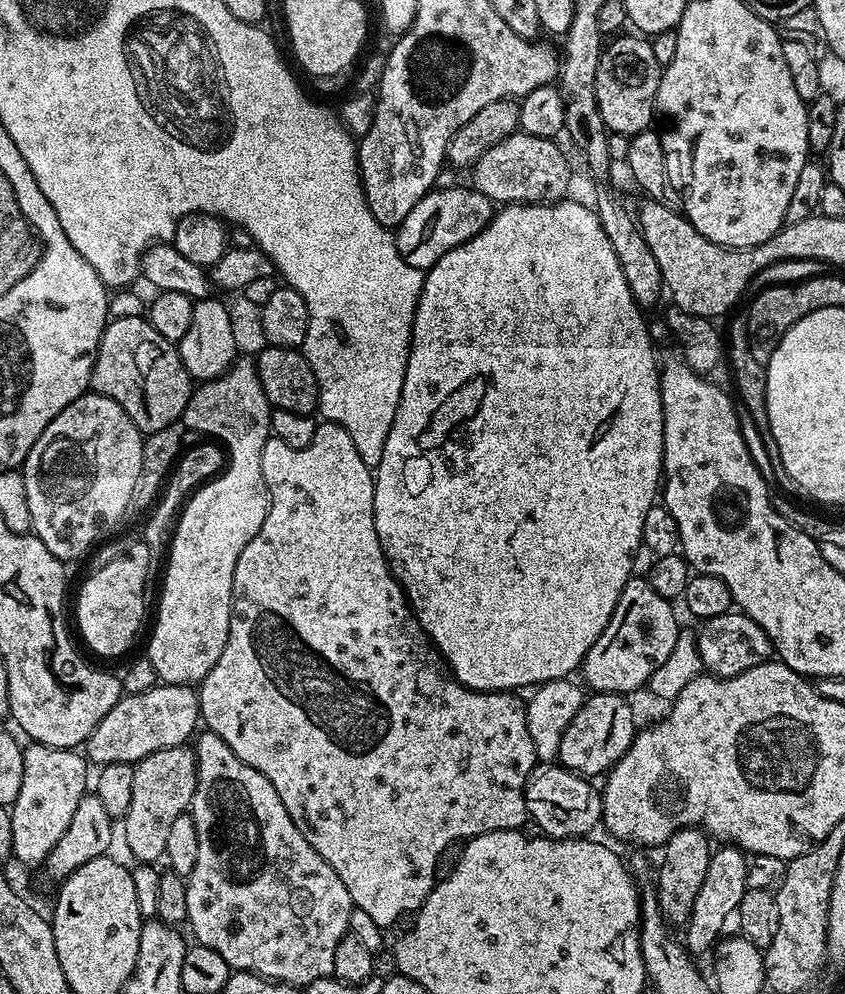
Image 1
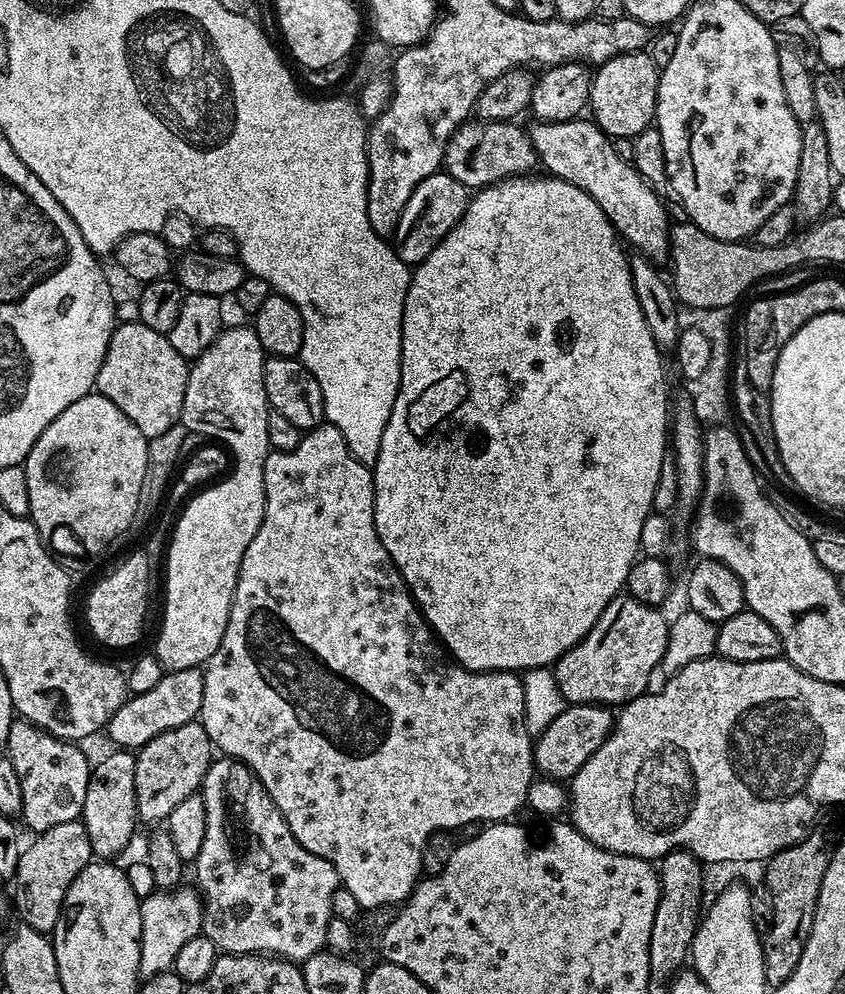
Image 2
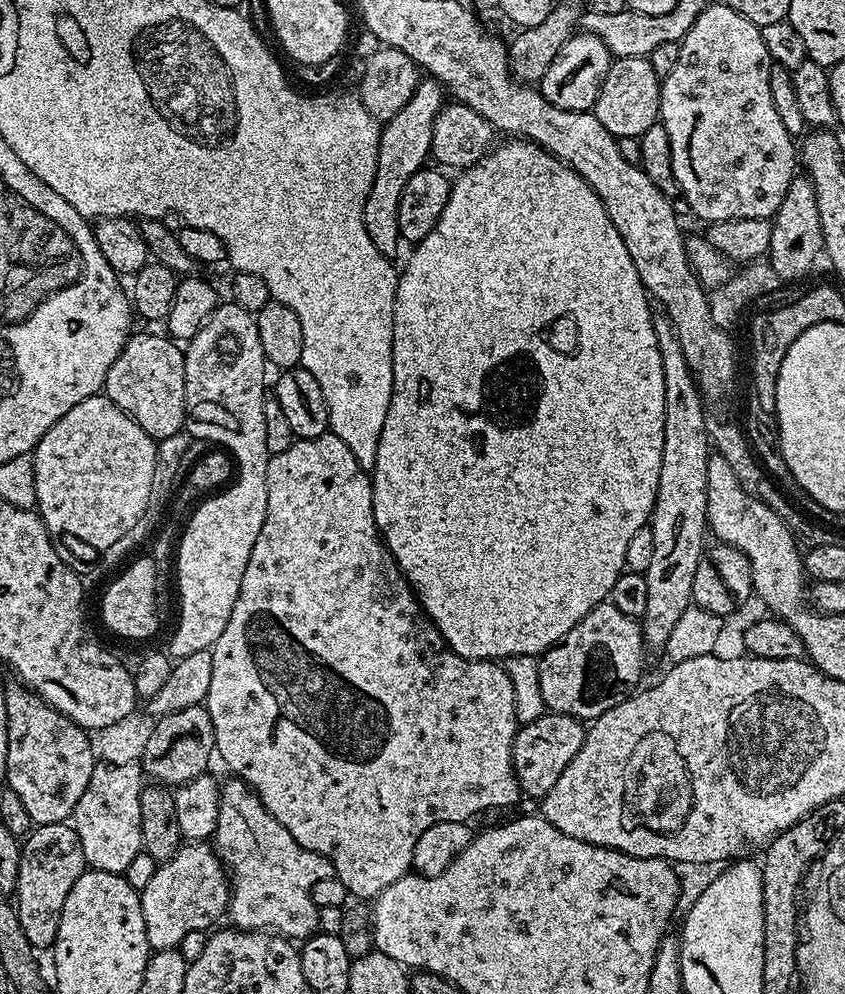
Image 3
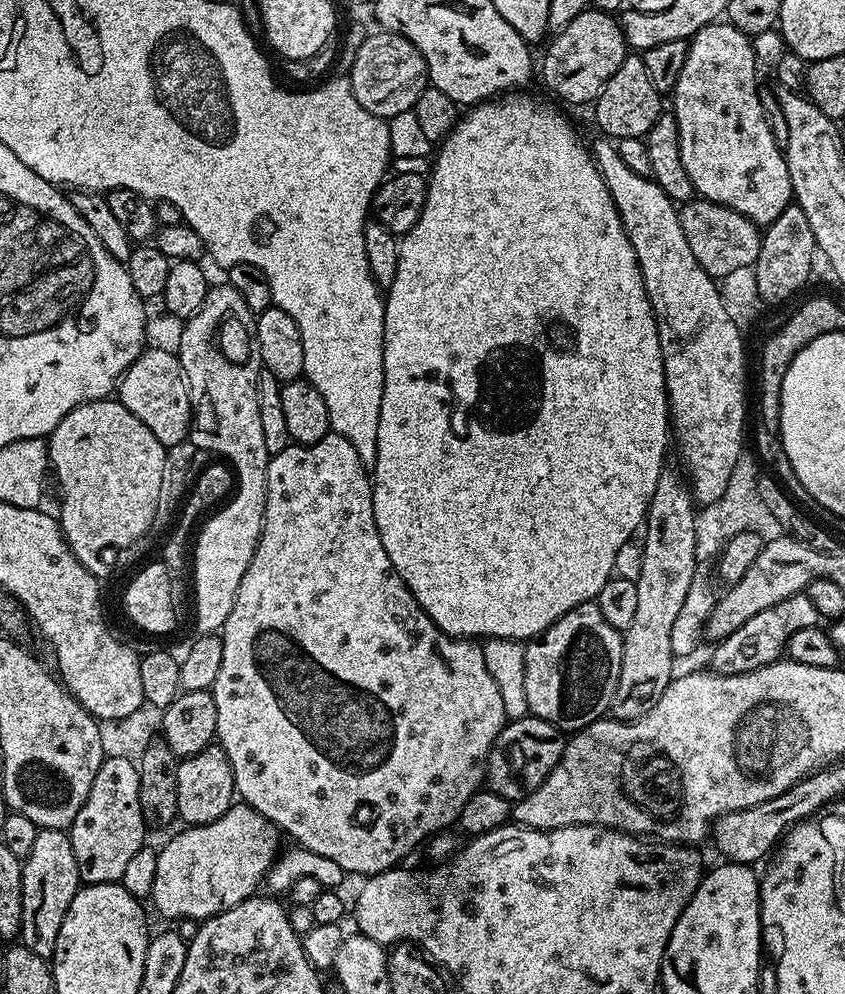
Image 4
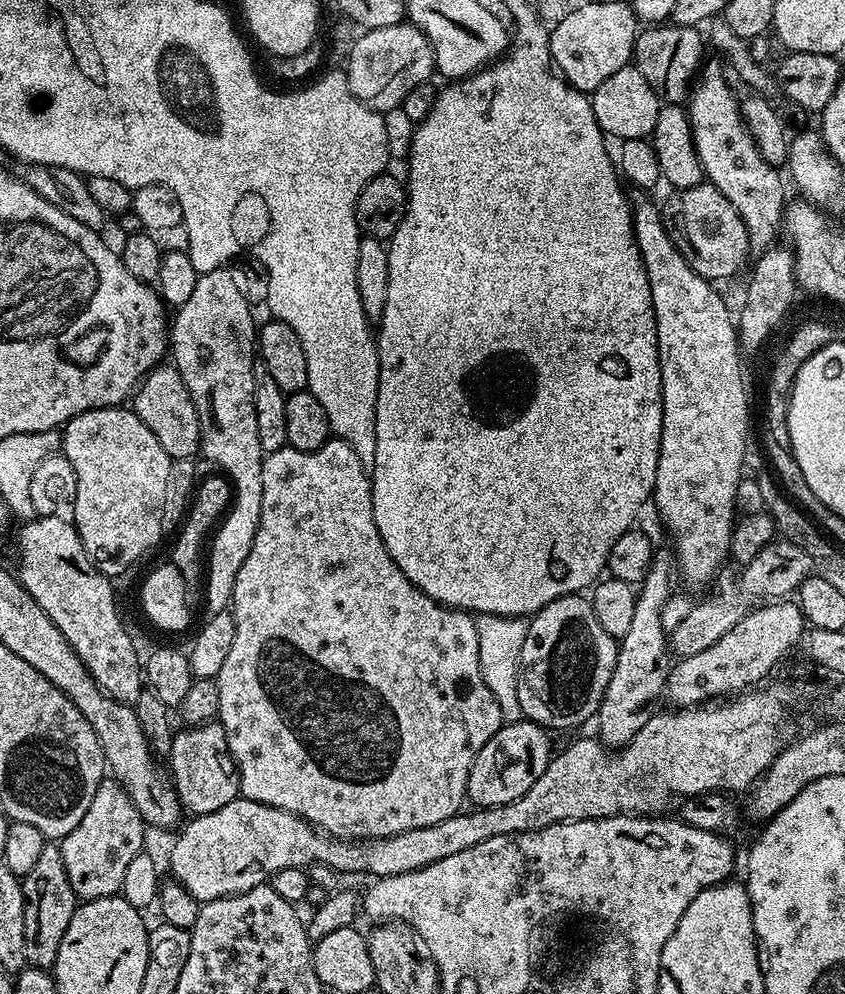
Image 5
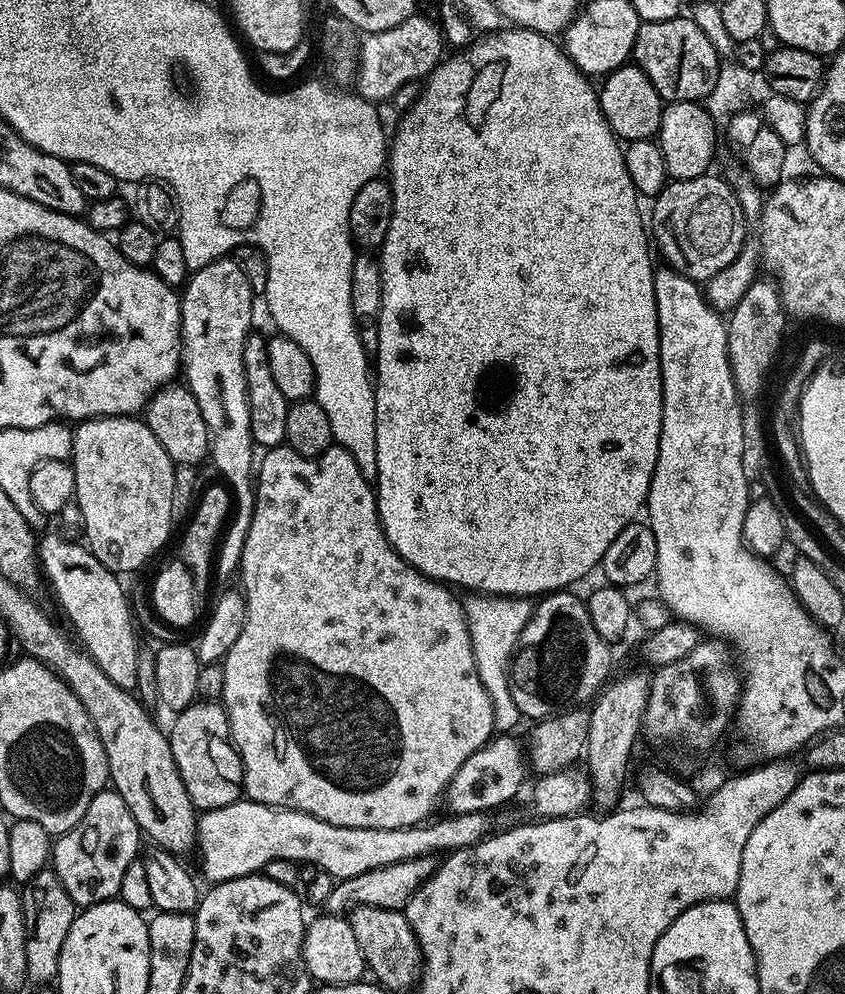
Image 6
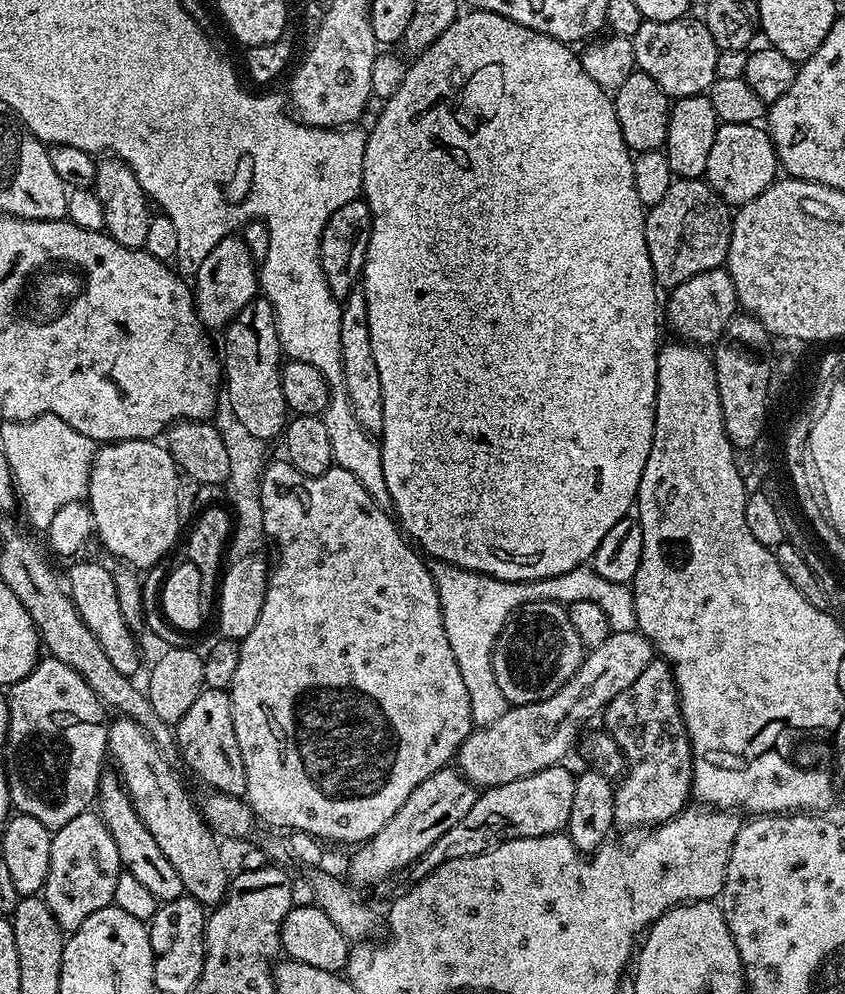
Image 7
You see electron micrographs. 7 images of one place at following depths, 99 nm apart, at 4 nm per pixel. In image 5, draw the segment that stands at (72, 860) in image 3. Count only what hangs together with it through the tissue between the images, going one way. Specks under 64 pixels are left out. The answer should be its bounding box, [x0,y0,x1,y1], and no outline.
[22,843,78,969]

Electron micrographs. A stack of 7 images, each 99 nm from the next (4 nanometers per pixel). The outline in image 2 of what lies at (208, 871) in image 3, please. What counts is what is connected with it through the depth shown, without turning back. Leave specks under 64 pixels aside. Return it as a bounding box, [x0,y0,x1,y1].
[140,886,204,978]

